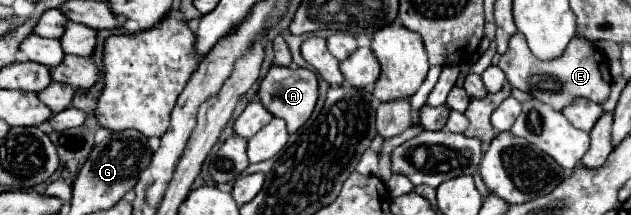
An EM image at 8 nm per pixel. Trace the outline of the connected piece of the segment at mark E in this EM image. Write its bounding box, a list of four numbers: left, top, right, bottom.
[499,32,611,110]

